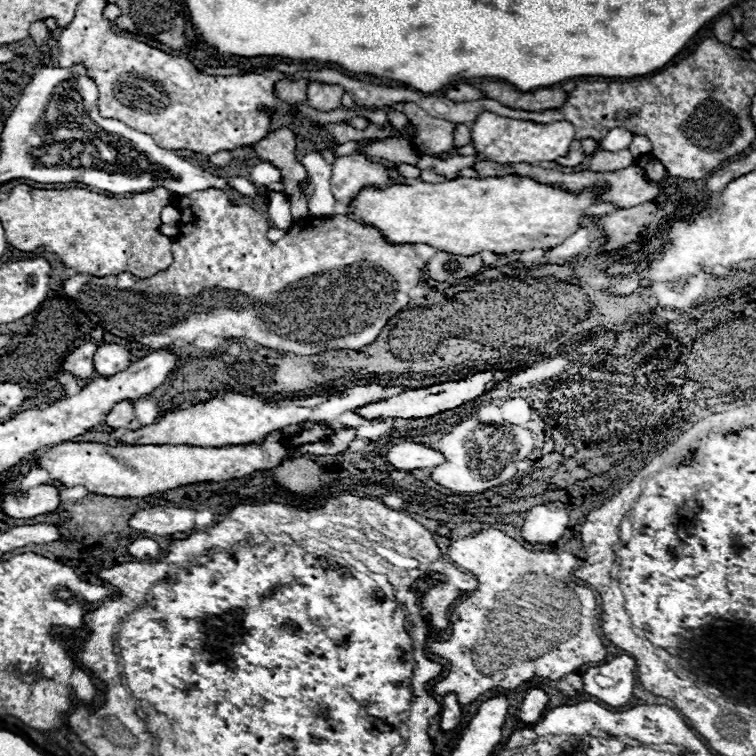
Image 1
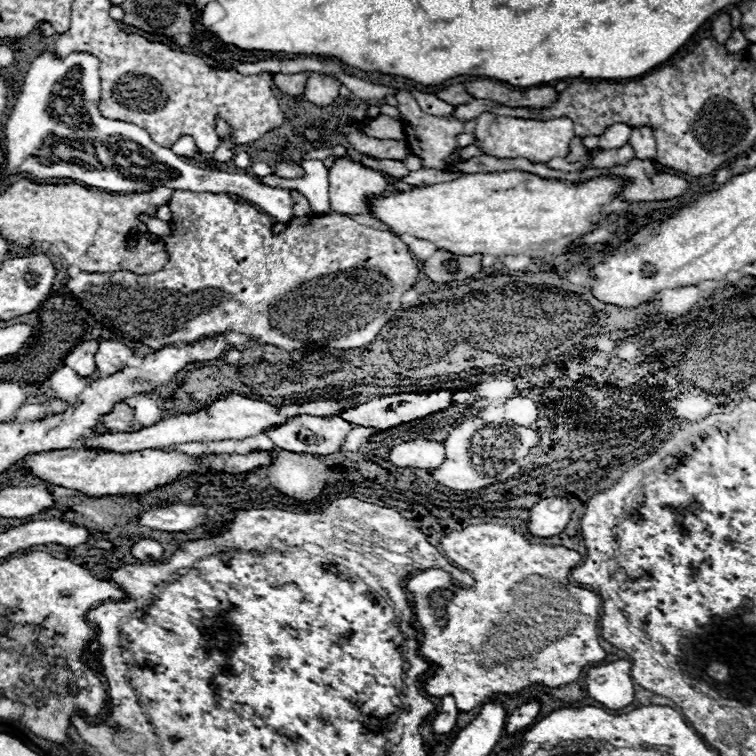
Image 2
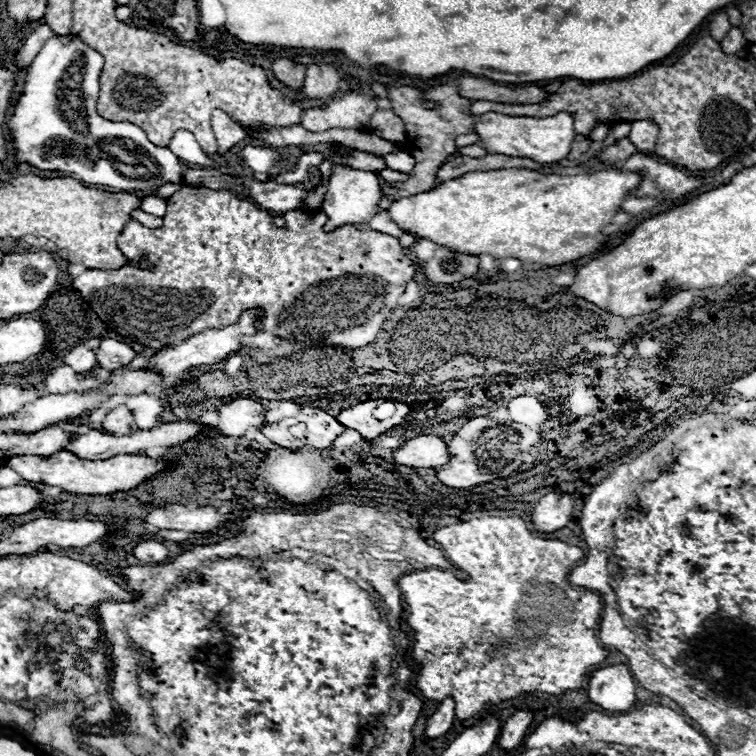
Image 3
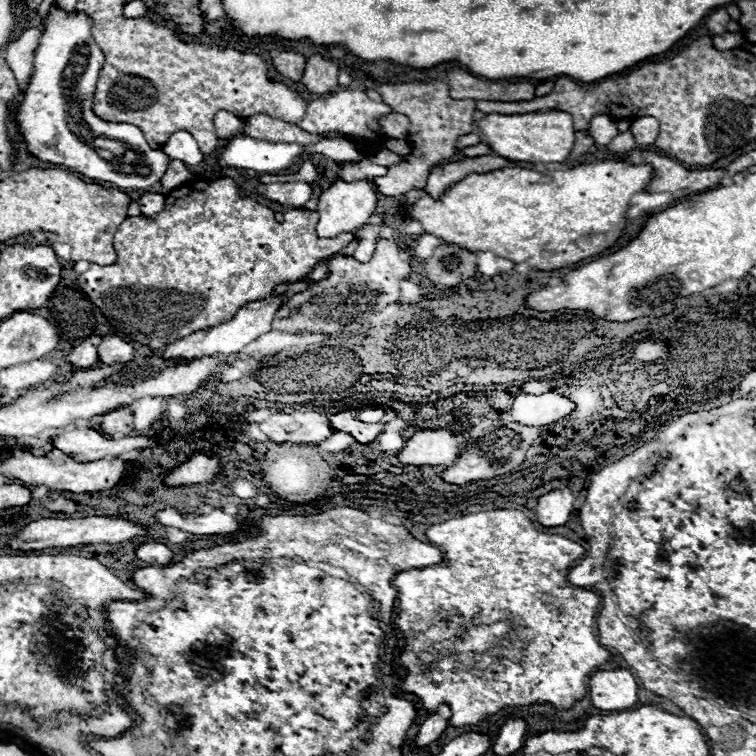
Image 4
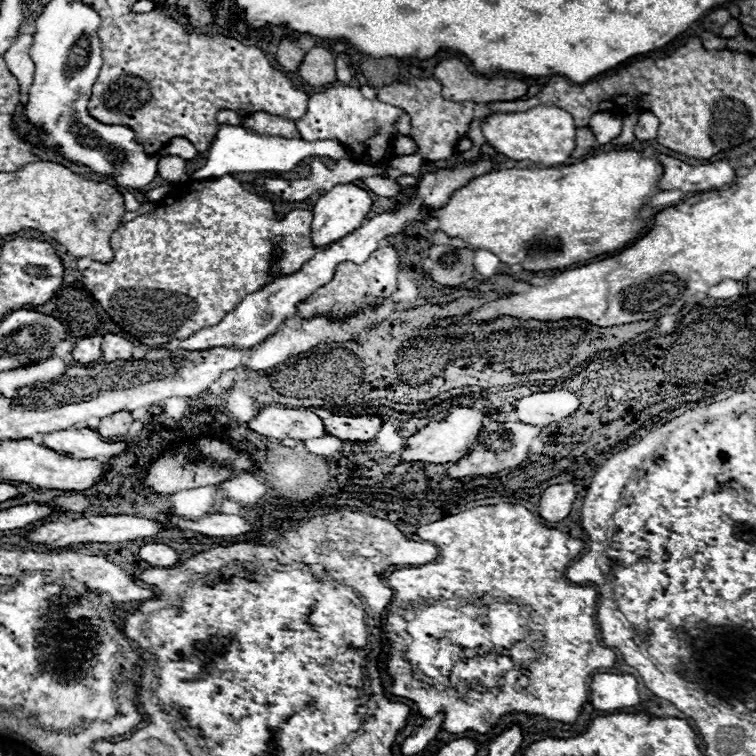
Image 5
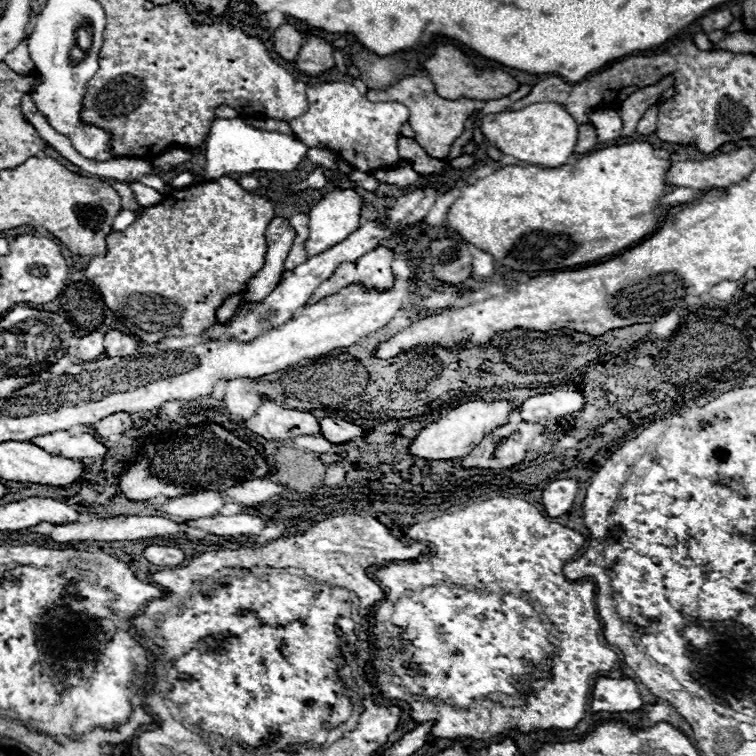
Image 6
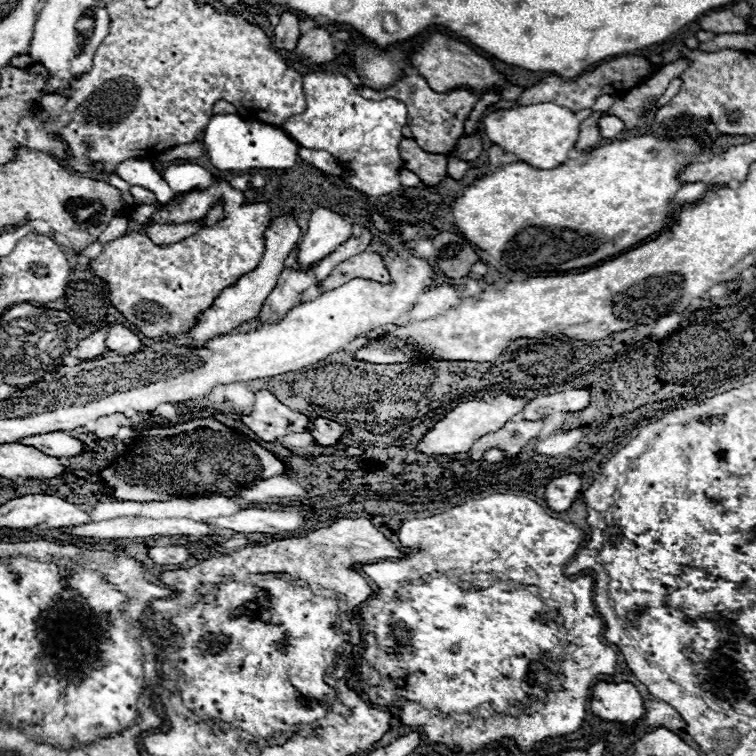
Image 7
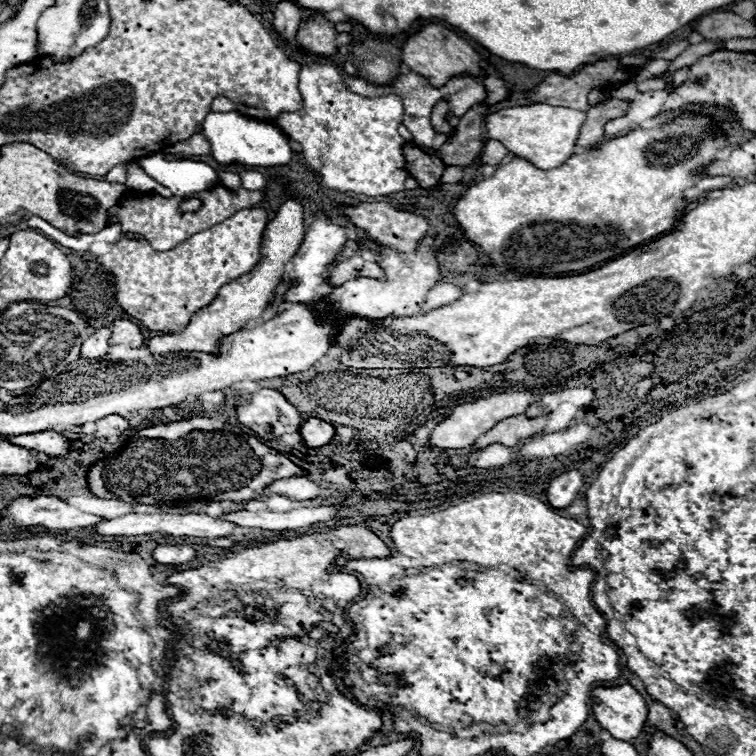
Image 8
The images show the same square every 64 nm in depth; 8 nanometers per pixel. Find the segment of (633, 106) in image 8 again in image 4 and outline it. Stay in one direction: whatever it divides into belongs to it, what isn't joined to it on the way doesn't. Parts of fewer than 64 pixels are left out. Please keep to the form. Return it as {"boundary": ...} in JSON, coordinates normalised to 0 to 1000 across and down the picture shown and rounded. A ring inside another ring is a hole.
{"boundary":[[[788,151],[788,156],[780,159],[778,175],[791,190],[804,190],[812,177],[817,177],[817,164],[812,164],[812,159],[807,159],[802,151]]]}

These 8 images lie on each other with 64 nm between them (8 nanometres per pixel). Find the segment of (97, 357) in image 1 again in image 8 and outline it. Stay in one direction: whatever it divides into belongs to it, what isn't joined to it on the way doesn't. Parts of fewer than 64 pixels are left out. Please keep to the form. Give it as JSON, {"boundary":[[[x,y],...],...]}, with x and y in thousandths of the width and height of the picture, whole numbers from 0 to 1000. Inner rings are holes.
{"boundary":[[[153,423],[148,429],[146,455],[164,455],[167,460],[185,460],[190,455],[185,431],[175,423]]]}

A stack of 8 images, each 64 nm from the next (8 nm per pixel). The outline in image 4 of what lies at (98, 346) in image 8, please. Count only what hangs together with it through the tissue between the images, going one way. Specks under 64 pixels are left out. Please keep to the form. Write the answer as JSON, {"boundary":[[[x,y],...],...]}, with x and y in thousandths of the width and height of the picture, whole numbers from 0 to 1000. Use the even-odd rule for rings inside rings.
{"boundary":[[[119,444],[111,447],[106,455],[95,460],[95,466],[87,471],[87,476],[101,484],[101,487],[122,487],[132,474],[130,474],[130,455],[135,452],[132,444]]]}

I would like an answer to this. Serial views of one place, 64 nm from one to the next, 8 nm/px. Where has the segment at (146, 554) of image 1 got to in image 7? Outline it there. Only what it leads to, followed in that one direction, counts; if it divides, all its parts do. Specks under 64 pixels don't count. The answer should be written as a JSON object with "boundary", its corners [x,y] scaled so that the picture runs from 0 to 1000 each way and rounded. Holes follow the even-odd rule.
{"boundary":[[[204,722],[204,725],[196,728],[196,735],[206,746],[217,749],[217,746],[241,746],[254,733],[251,733],[251,728],[246,722]]]}

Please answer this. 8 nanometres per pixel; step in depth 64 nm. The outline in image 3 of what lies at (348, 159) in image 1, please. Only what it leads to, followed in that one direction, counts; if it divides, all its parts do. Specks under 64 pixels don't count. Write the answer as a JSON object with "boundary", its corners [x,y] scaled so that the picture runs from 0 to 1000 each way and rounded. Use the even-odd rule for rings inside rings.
{"boundary":[[[444,220],[437,233],[434,251],[426,265],[426,280],[434,286],[434,294],[429,299],[431,307],[439,307],[450,299],[458,296],[481,296],[487,288],[492,288],[500,280],[500,267],[503,267],[505,251],[503,251],[503,235],[492,228],[481,225],[466,225],[458,220]]]}

